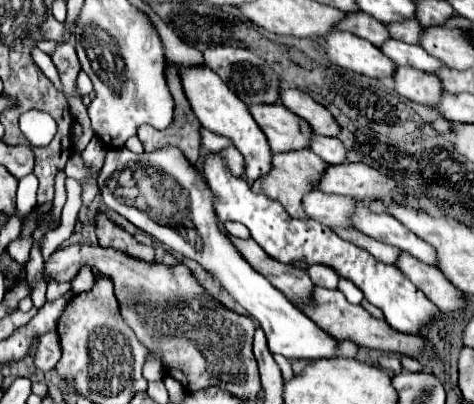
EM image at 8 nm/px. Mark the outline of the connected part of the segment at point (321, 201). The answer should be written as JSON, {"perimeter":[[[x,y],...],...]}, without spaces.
{"perimeter":[[[312,189],[302,199],[302,207],[310,219],[326,227],[352,227],[350,223],[350,213],[354,209],[352,197],[326,195],[318,189]]]}

